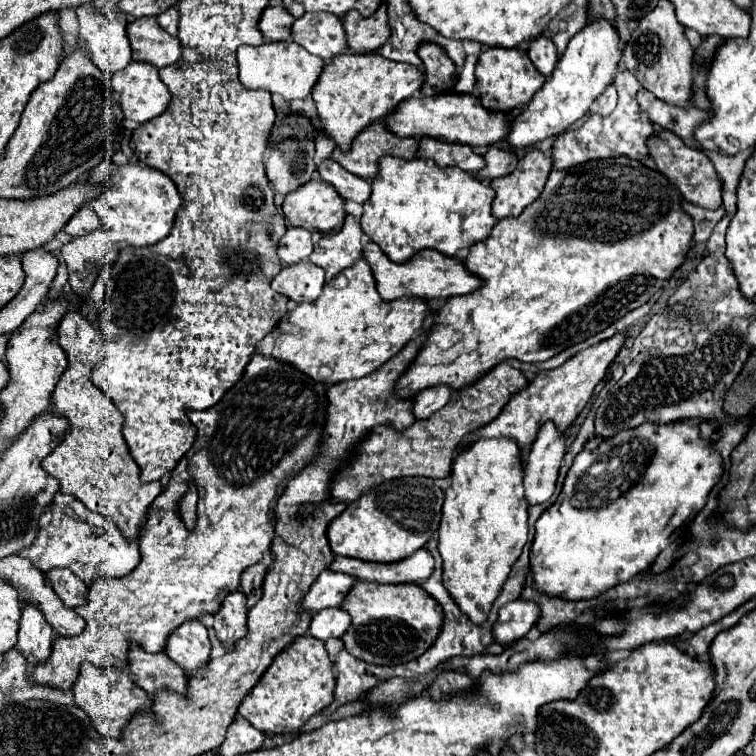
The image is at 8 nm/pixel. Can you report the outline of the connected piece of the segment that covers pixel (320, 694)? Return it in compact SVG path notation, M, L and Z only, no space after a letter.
M296 636L274 658L274 664L266 668L262 678L242 700L238 712L262 732L278 734L282 730L302 728L310 716L318 714L332 702L334 684L336 678L332 672L332 660L328 658L324 642L314 636Z

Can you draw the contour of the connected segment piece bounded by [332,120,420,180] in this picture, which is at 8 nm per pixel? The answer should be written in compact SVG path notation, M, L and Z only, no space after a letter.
M380 120L380 122L372 122L356 136L350 152L342 152L336 148L332 158L340 160L340 164L348 172L372 180L378 172L376 162L380 156L390 154L410 160L416 156L418 146L420 146L418 138L398 138L394 132L386 130L384 120Z

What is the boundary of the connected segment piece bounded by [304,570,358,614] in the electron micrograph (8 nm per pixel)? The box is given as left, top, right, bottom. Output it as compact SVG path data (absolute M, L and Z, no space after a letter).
M324 570L304 598L304 608L314 614L330 606L340 606L356 582L356 576L348 576L346 572Z

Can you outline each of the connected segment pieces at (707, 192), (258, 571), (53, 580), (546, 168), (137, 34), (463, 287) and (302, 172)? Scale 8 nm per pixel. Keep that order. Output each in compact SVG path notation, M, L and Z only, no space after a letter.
M656 130L656 136L652 136L652 140L648 140L648 154L652 156L656 168L672 184L676 184L676 188L682 192L684 200L688 200L690 204L708 208L708 210L722 206L722 184L716 176L716 170L714 170L710 158L706 156L706 152L688 148L680 140L680 136L676 136L672 130Z
M254 564L254 566L250 566L244 574L242 574L242 584L240 584L240 588L242 588L242 592L248 596L248 606L252 608L258 600L260 600L260 596L262 596L262 582L264 582L264 576L266 576L266 564Z
M52 568L52 572L44 572L44 574L46 574L46 580L52 586L52 590L60 596L60 600L68 608L86 604L88 588L76 574L68 572L66 568Z
M528 150L524 158L520 158L518 168L508 176L500 176L492 180L492 188L496 190L496 198L492 202L494 218L518 216L528 204L532 204L552 170L552 160L540 150Z
M146 16L144 20L134 20L126 26L126 34L132 46L132 58L150 62L156 68L164 68L176 64L182 56L182 44L176 36L168 36L156 24L154 16Z
M370 242L364 248L364 258L368 260L368 264L374 272L380 296L388 302L402 298L402 296L416 296L416 298L426 298L426 300L450 298L450 296L468 294L468 292L474 292L476 288L480 288L480 280L476 280L476 276L472 276L472 272L468 272L464 268L464 262L460 258L444 256L444 254L428 250L428 248L416 252L416 256L398 264L398 262L392 262L374 242Z
M306 136L306 140L284 138L266 150L266 176L274 184L274 190L280 194L288 194L298 186L306 184L316 170L314 164L314 140Z

